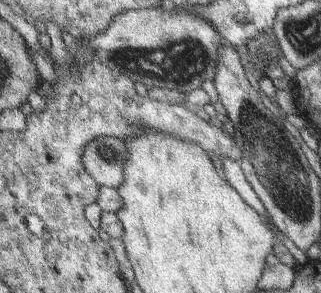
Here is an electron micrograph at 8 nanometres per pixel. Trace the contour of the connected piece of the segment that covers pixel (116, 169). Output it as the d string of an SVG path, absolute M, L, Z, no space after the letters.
M96 139L86 144L83 160L84 168L99 188L115 189L122 183L123 160L111 159Z

